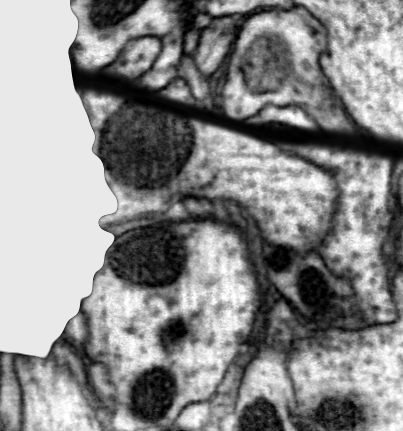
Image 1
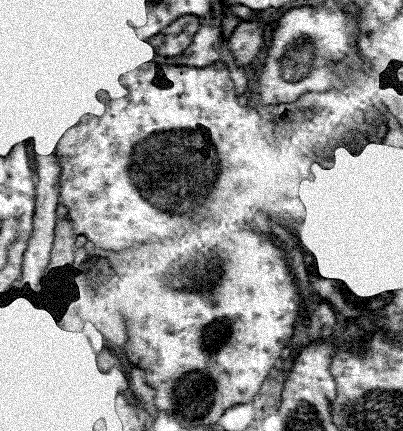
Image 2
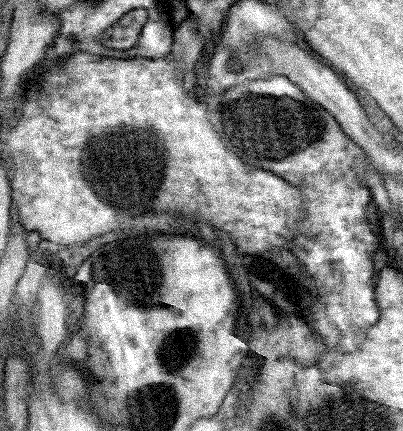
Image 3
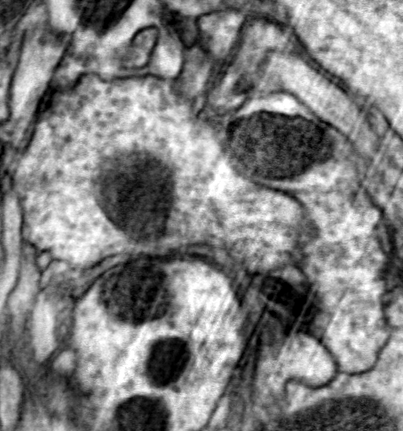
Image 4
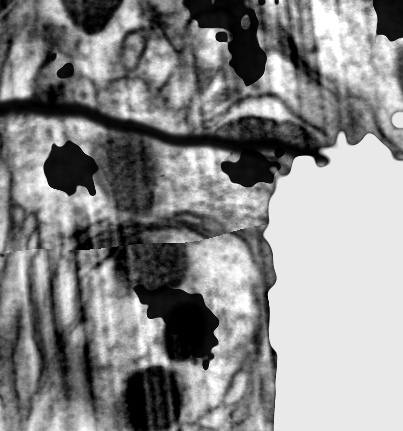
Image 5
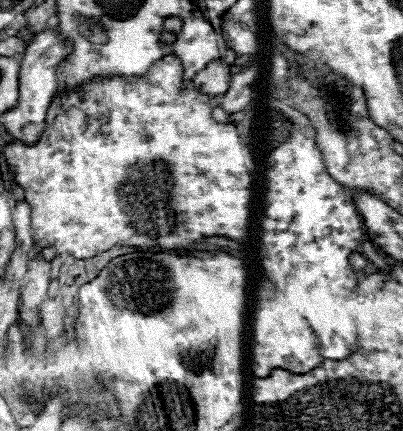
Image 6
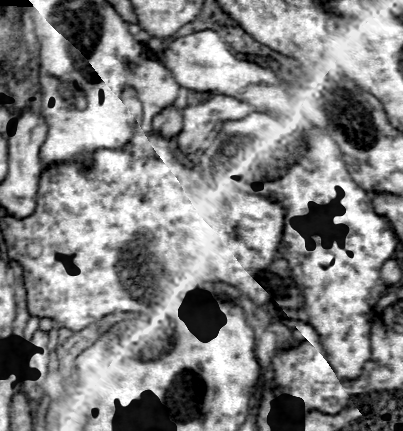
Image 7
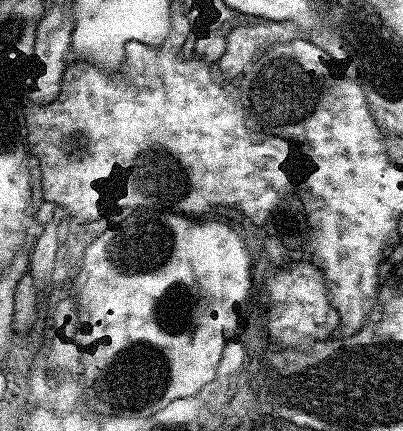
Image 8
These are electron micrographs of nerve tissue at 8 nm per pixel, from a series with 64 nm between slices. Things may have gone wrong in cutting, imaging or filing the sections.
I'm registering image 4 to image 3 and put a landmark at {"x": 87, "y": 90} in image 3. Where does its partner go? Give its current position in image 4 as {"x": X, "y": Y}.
{"x": 99, "y": 110}

